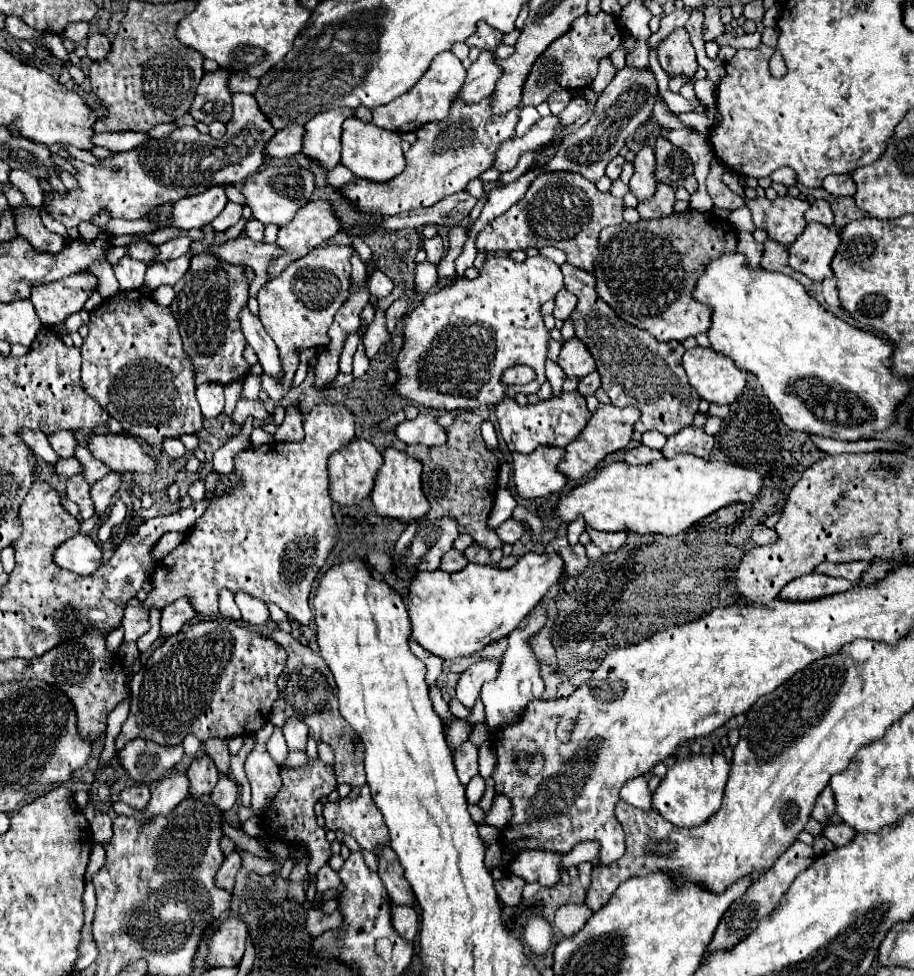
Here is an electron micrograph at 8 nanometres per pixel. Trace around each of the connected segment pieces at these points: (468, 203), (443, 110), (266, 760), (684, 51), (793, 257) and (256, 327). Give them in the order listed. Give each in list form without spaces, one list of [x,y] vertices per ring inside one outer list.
[[[458,192],[454,196],[448,196],[446,200],[440,200],[438,204],[430,208],[416,208],[412,212],[402,212],[398,216],[382,218],[380,226],[390,230],[400,228],[418,228],[418,226],[456,226],[460,224],[470,210],[474,208],[476,198],[472,198],[468,192]]]
[[[452,52],[438,54],[412,90],[408,90],[400,98],[394,98],[392,102],[388,102],[380,108],[372,108],[372,122],[378,128],[386,128],[386,130],[402,134],[402,132],[414,132],[426,122],[446,118],[448,110],[452,106],[454,94],[462,88],[464,78],[466,78],[466,70],[464,70],[462,62]]]
[[[270,721],[266,722],[262,730],[256,734],[258,742],[246,758],[246,776],[252,786],[252,810],[256,816],[264,812],[264,808],[268,806],[268,800],[272,800],[282,786],[282,780],[278,774],[280,768],[266,752],[266,740],[270,738],[273,731],[274,725]]]
[[[684,28],[672,30],[668,34],[668,38],[664,38],[664,42],[660,42],[658,60],[670,78],[674,78],[678,74],[686,74],[688,76],[686,82],[692,82],[698,64],[696,64],[694,46],[690,44],[688,32]]]
[[[808,224],[804,232],[788,246],[790,260],[788,264],[808,276],[814,282],[822,282],[832,276],[830,262],[840,244],[840,236],[836,230],[830,230],[822,224]]]
[[[244,306],[244,310],[240,310],[240,328],[248,340],[248,344],[254,348],[254,352],[258,354],[258,360],[264,368],[266,374],[278,378],[280,376],[280,358],[278,358],[278,348],[274,344],[274,340],[266,334],[262,322],[258,316],[254,316],[248,306]]]

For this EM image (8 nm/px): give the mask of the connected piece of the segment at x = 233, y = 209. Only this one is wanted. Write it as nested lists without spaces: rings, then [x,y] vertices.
[[[226,202],[224,210],[210,224],[214,226],[216,232],[224,232],[226,228],[234,226],[240,218],[242,218],[242,206],[240,204],[234,204],[234,202]]]

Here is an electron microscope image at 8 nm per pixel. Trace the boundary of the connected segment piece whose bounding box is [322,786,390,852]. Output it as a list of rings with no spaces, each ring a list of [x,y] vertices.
[[[368,786],[352,788],[346,798],[334,804],[324,804],[322,814],[328,830],[342,830],[344,834],[354,836],[364,850],[374,852],[378,846],[390,844],[388,828],[370,798]]]

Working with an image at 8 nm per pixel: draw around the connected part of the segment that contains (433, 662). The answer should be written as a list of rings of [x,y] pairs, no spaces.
[[[410,638],[410,648],[412,648],[412,652],[422,660],[422,662],[426,662],[426,680],[428,680],[428,684],[434,684],[436,682],[436,678],[440,676],[440,672],[442,672],[442,660],[438,658],[438,656],[434,656],[434,654],[428,654],[422,646],[418,646],[416,644],[416,640],[414,638]]]

